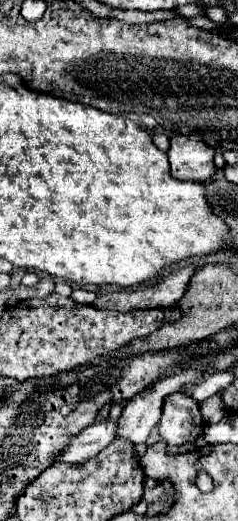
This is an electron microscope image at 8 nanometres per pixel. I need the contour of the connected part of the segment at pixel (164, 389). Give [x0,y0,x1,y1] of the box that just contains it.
[116,369,200,445]

